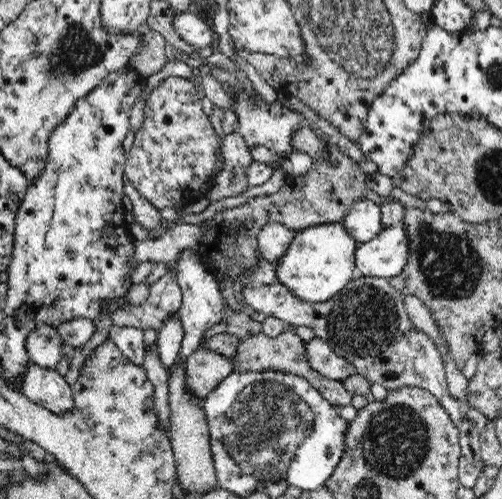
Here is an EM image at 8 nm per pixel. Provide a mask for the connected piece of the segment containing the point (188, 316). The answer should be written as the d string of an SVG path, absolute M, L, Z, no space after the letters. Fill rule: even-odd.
M184 252L175 265L175 280L182 290L182 303L179 309L179 319L184 332L176 364L184 364L191 353L194 353L203 343L203 335L208 329L222 323L231 314L220 296L217 277L205 267L195 252Z

